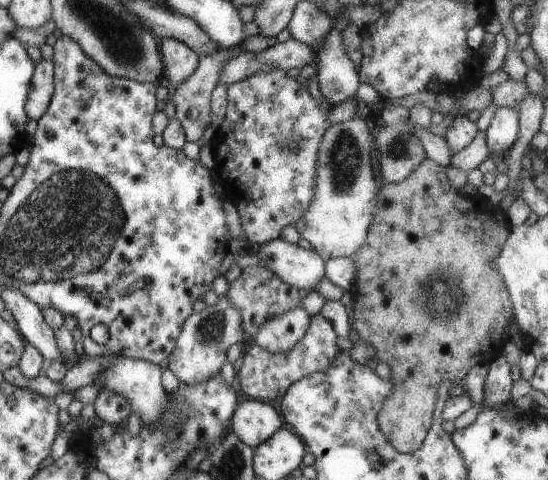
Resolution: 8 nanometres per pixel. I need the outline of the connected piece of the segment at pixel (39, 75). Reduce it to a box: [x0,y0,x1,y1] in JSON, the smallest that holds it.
[25,59,55,120]

